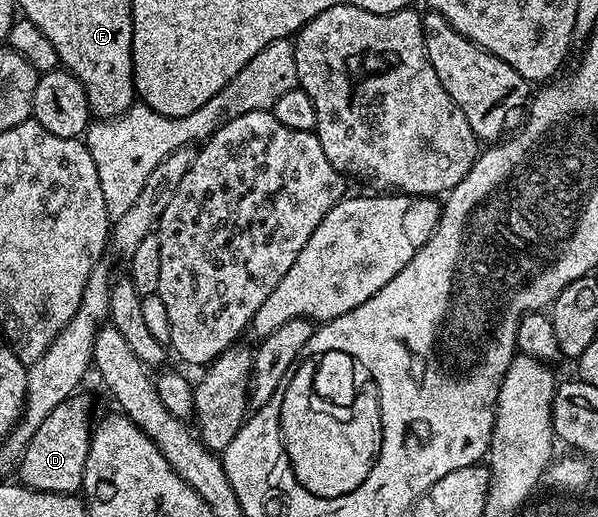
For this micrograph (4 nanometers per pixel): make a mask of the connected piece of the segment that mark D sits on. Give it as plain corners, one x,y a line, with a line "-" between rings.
73,394
62,401
50,414
46,422
34,430
34,438
28,440
24,453
20,455
19,483
35,492
67,492
76,494
84,487
84,467
92,445
94,419
88,413
88,400
81,394

